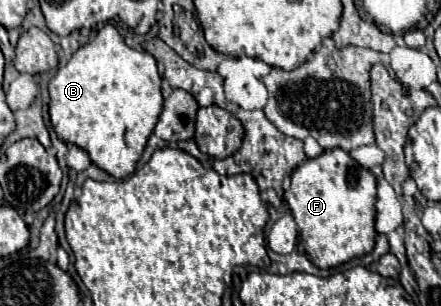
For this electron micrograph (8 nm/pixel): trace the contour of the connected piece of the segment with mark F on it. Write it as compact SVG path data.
M325 150L321 156L299 164L283 198L297 222L305 252L315 266L335 268L373 250L377 234L375 176L361 168L345 150Z

